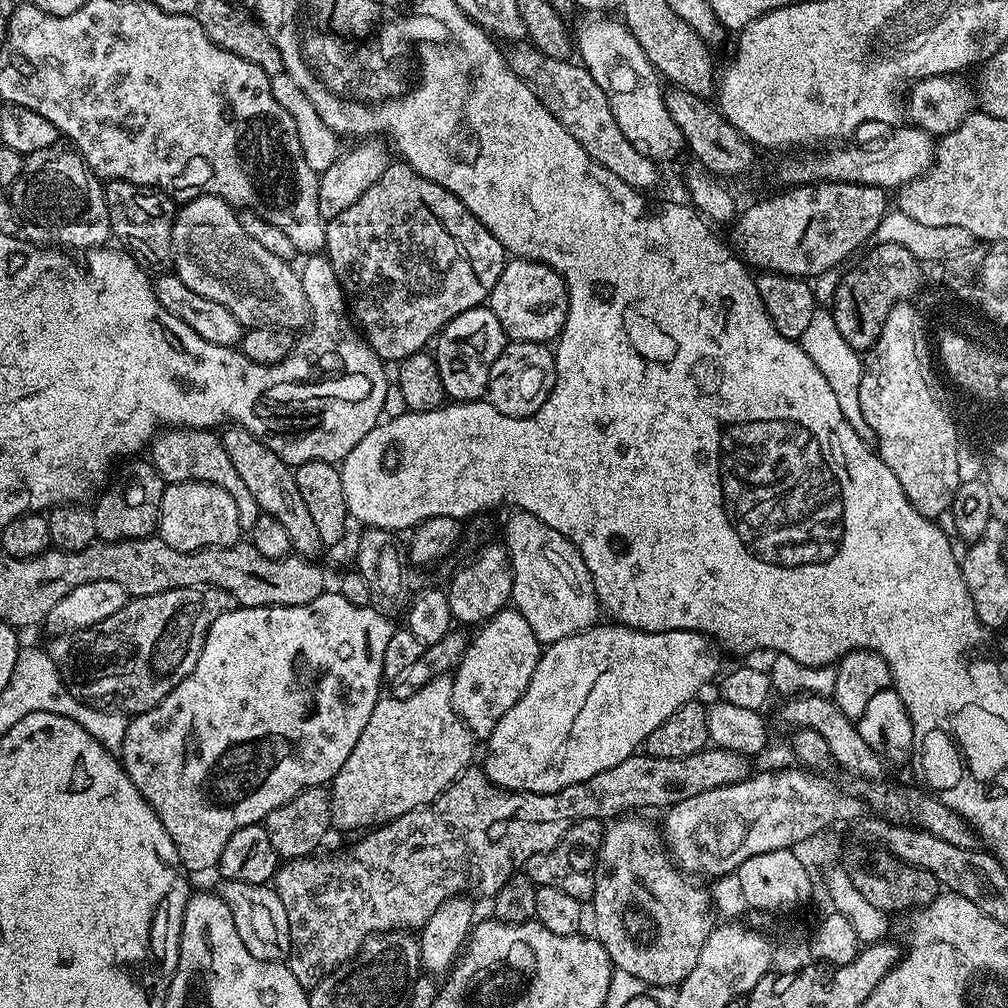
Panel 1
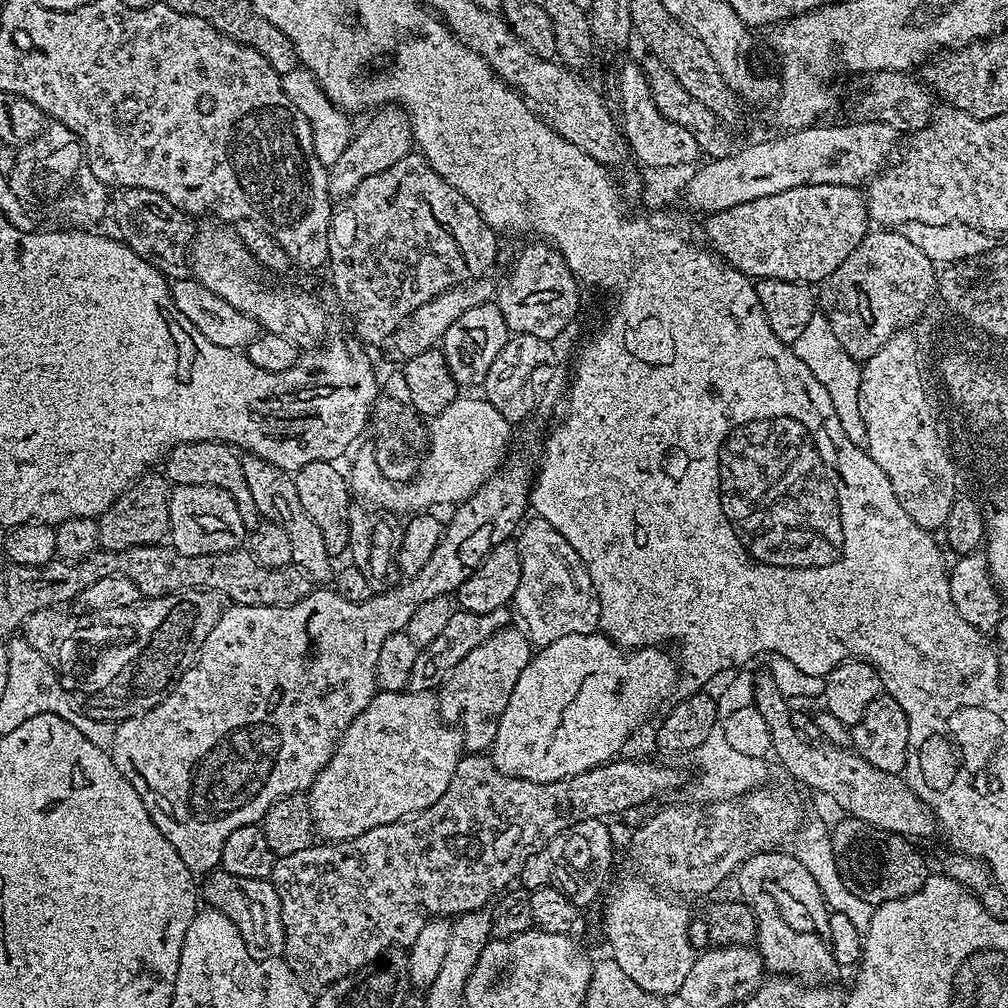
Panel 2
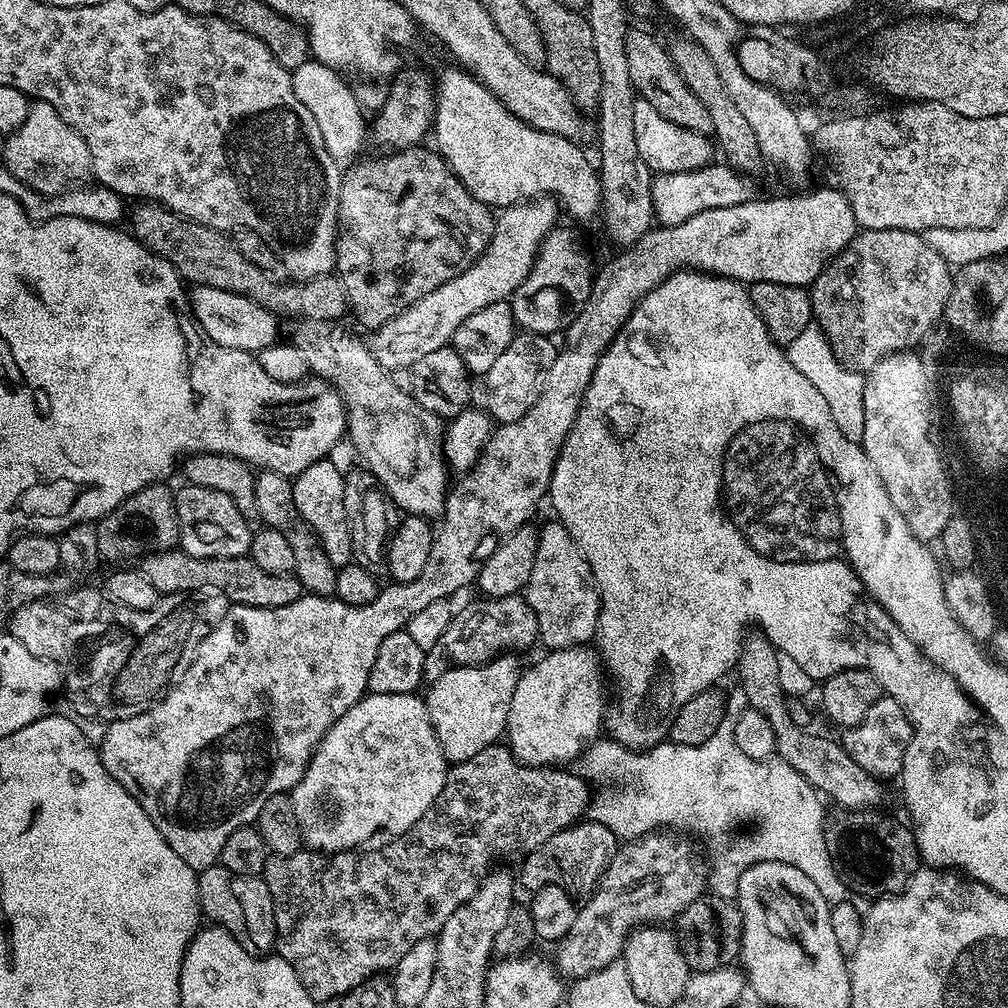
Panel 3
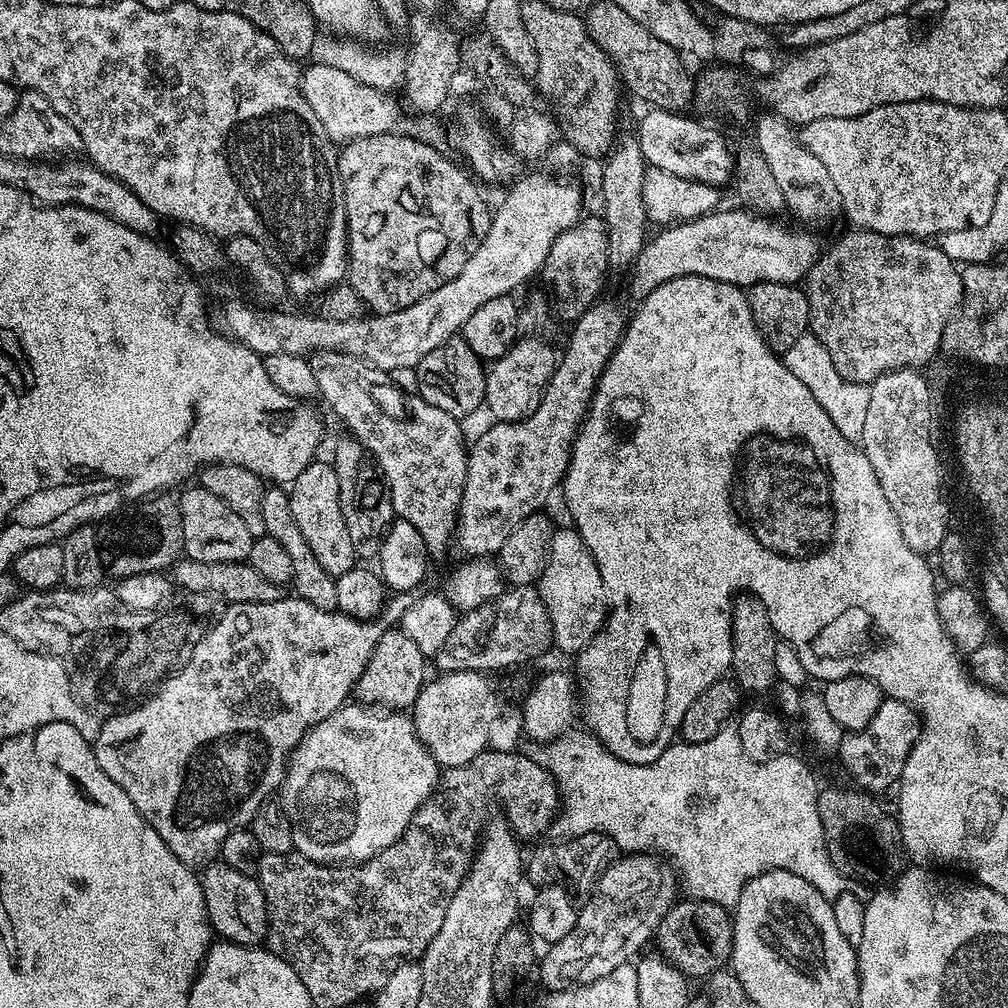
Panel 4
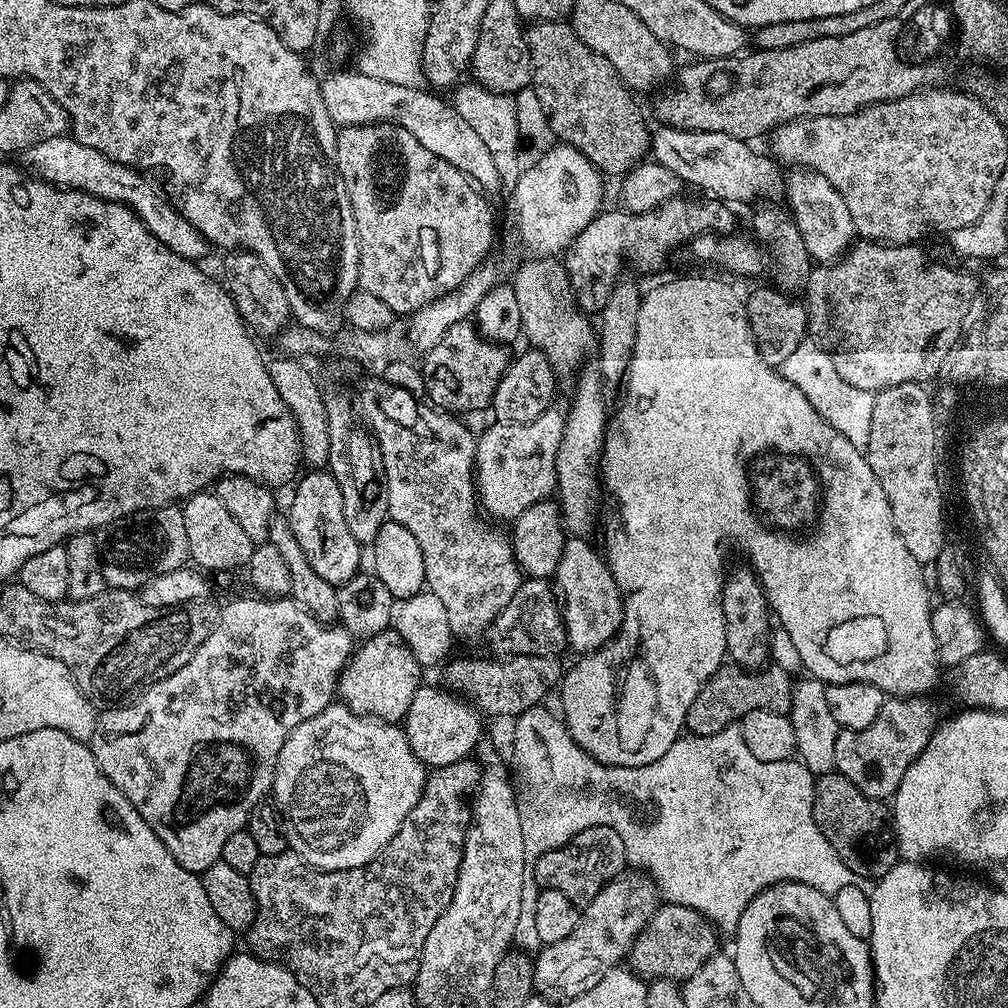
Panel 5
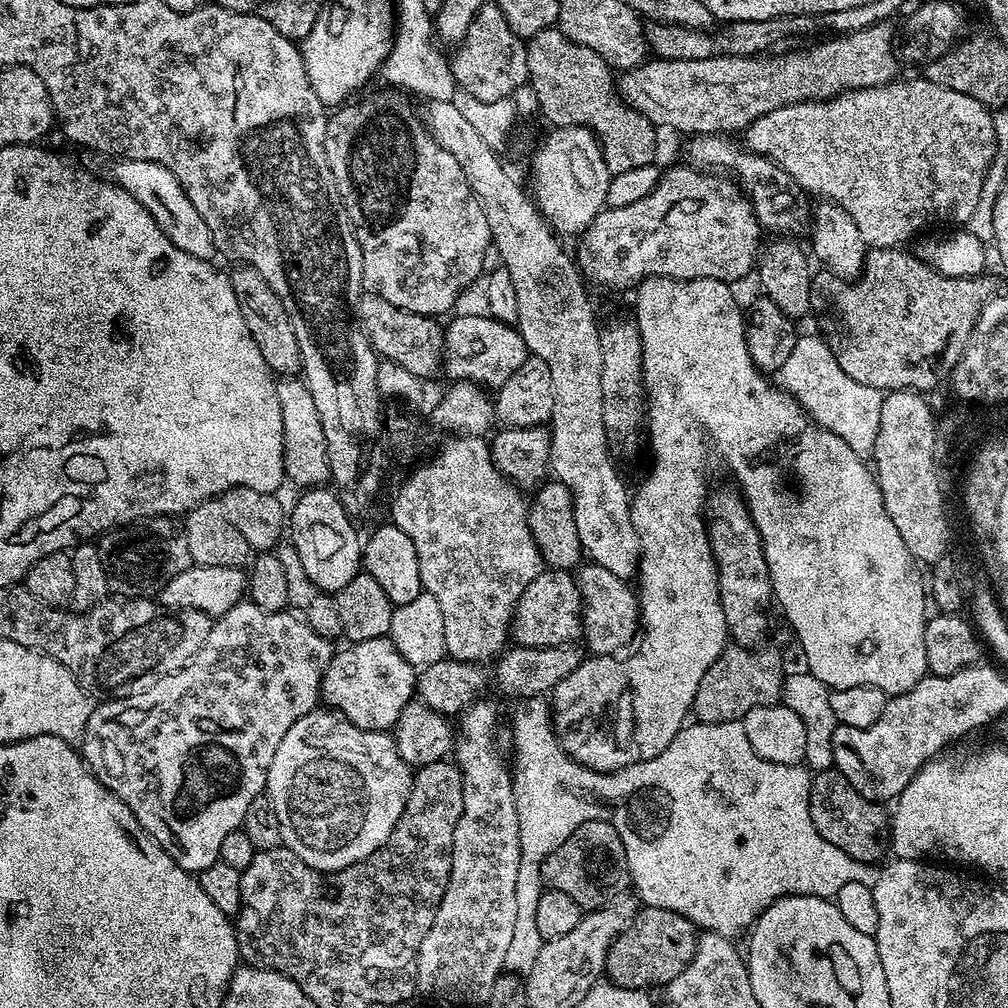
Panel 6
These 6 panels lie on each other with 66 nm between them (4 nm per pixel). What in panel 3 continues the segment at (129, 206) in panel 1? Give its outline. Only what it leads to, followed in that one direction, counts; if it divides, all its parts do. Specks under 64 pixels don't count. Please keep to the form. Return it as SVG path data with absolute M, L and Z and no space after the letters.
M140 202L135 206L137 208L133 212L131 209L130 212L131 235L135 236L155 256L161 256L166 262L170 262L170 266L174 266L189 285L205 284L217 287L218 290L228 290L234 294L244 295L256 302L258 306L280 316L286 314L292 316L291 318L329 322L340 322L344 312L346 316L348 295L339 276L329 274L313 280L291 282L292 284L277 283L267 272L246 259L236 249L231 239L218 229L202 226L193 220L186 220L169 208L163 208L161 204Z

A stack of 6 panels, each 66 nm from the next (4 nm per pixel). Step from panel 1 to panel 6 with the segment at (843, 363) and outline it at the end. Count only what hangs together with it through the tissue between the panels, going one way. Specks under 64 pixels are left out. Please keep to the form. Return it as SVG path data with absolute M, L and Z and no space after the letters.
M801 335L796 341L794 350L790 350L790 358L786 358L786 362L782 362L782 366L774 373L774 384L780 391L788 393L798 401L800 409L808 415L809 421L816 427L838 434L838 438L842 438L842 442L846 442L846 446L850 446L850 450L854 450L856 456L871 457L874 438L878 432L881 389L871 388L862 382L854 382L854 378L850 378L850 374L846 374L846 370L838 366L831 348L821 337L819 340L816 336Z

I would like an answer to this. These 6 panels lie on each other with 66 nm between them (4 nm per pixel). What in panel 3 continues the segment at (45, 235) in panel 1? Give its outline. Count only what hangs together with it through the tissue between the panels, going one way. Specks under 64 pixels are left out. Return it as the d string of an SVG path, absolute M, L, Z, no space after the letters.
M44 100L29 103L26 122L17 132L11 133L4 144L3 163L23 184L28 185L41 197L59 196L69 186L89 179L92 155L86 142Z

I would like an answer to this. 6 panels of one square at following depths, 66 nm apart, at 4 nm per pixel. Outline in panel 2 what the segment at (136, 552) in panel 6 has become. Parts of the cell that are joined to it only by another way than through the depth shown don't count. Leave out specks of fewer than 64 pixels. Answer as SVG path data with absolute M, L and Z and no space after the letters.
M156 470L145 472L98 518L100 548L106 552L121 552L134 546L161 543L168 534L169 491L167 476Z

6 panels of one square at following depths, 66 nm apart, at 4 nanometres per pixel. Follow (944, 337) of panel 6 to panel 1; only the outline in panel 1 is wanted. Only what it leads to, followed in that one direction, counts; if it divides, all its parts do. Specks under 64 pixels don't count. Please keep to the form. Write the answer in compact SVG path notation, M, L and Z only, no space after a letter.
M873 243L856 262L848 273L843 273L836 293L832 295L830 311L834 322L838 322L842 338L857 350L867 350L878 338L884 312L892 300L912 292L916 273L922 270L922 264L914 254L910 254L910 250L906 250L906 246L877 243Z

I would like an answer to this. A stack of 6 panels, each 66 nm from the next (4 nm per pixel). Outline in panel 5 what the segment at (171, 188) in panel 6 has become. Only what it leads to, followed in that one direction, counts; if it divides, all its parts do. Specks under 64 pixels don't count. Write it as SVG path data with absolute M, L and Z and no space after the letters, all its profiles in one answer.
M71 134L46 138L42 142L25 148L22 153L23 163L40 179L55 184L57 188L75 188L103 200L124 204L174 254L193 262L203 261L203 256L210 251L207 238L194 227L181 212L173 206L171 199L166 198L147 180L145 173L139 168L131 168L122 162L114 162L106 158L106 154L98 154L98 150L90 150L90 146L82 146Z

